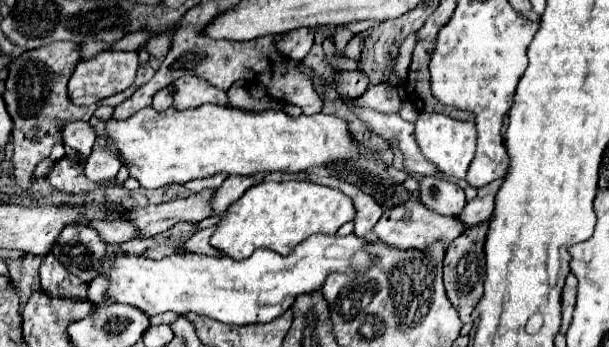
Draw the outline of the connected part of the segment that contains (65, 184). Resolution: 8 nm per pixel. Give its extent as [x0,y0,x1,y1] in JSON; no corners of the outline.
[47,152,117,194]

